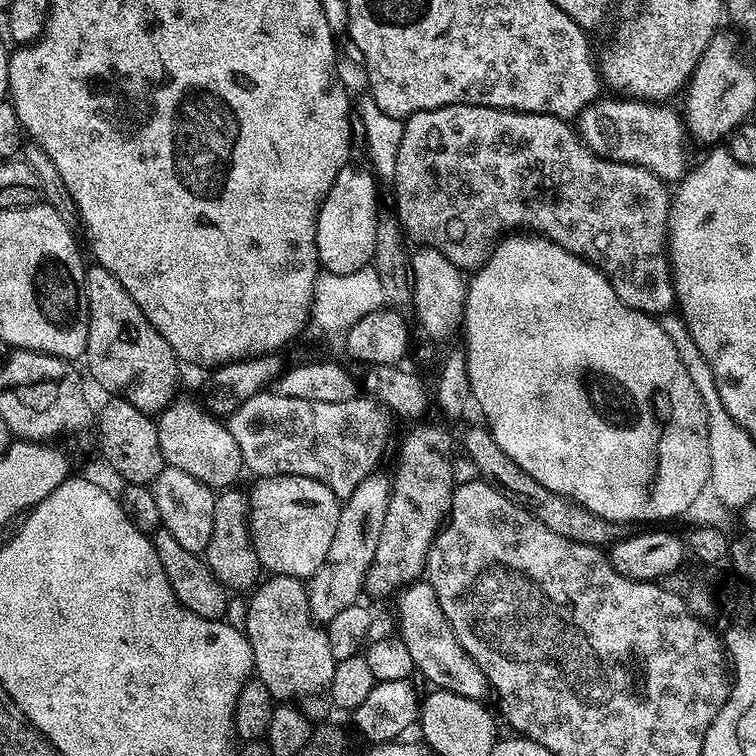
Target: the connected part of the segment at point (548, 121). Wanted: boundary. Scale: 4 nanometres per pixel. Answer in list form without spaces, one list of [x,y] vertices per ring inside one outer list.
[[[451,104],[434,110],[416,112],[403,123],[402,142],[398,145],[394,177],[394,211],[409,241],[417,240],[417,245],[438,250],[438,254],[450,258],[450,262],[454,262],[456,268],[475,270],[488,261],[488,256],[501,238],[517,230],[527,230],[532,234],[542,234],[544,239],[562,246],[562,250],[580,256],[587,264],[593,264],[598,271],[604,273],[604,277],[608,279],[610,286],[614,286],[618,298],[622,298],[626,306],[649,314],[664,314],[673,307],[676,291],[672,289],[672,270],[668,262],[668,211],[672,209],[670,188],[653,172],[637,164],[623,164],[617,160],[604,160],[595,156],[590,149],[584,147],[577,129],[569,121],[559,120],[556,116],[547,116],[541,112],[509,112],[506,108]]]

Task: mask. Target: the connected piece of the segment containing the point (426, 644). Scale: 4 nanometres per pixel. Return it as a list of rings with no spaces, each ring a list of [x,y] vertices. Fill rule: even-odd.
[[[427,582],[411,583],[399,593],[399,598],[398,635],[410,649],[410,658],[414,658],[416,672],[424,675],[432,683],[433,689],[483,701],[484,695],[490,692],[486,674],[482,674],[474,658],[470,658],[462,642],[458,642],[446,614],[442,614],[442,606],[438,606],[438,598],[432,587]]]

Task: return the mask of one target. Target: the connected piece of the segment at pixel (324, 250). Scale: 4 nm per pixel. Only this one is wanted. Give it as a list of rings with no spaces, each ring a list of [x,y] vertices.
[[[349,166],[338,170],[330,194],[322,202],[316,219],[316,249],[323,271],[334,274],[354,274],[372,263],[374,242],[378,230],[376,208],[377,177],[367,167]]]

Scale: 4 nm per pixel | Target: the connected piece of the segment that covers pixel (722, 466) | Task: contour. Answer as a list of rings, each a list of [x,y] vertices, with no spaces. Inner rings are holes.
[[[664,314],[659,317],[662,330],[666,332],[670,342],[674,342],[674,350],[678,350],[678,358],[682,358],[682,366],[686,366],[686,374],[698,386],[698,395],[706,406],[706,418],[708,419],[708,437],[710,438],[710,492],[713,492],[725,509],[732,510],[737,507],[732,500],[732,432],[737,428],[736,423],[726,414],[726,406],[722,406],[722,398],[718,398],[718,390],[714,382],[714,374],[702,358],[698,346],[694,346],[694,338],[686,326],[686,322],[679,314]]]

